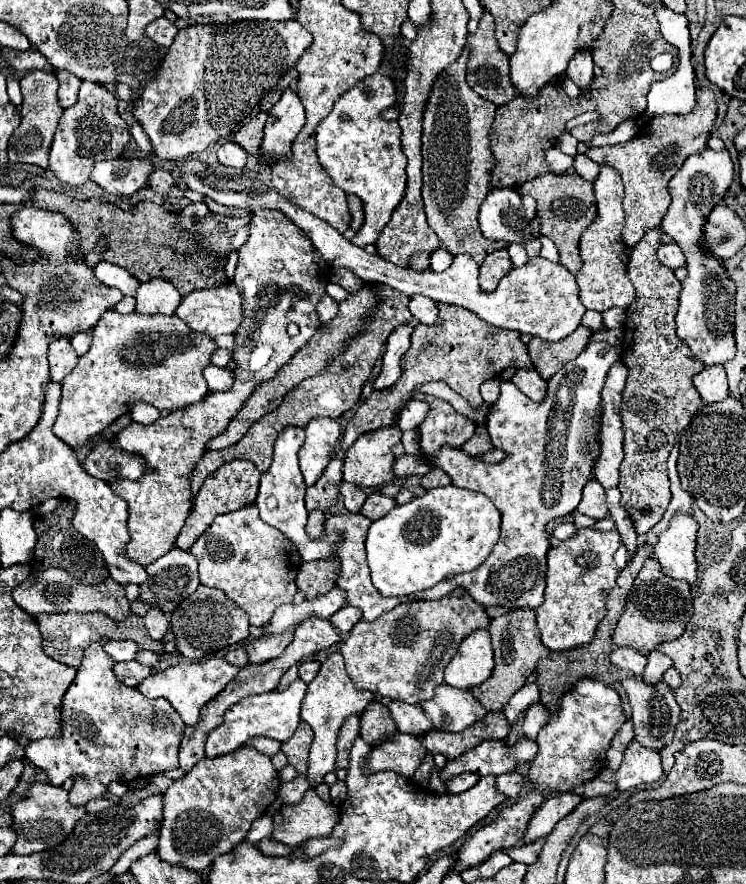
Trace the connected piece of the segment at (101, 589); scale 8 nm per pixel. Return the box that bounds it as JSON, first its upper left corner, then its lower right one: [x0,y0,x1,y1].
[12,567,130,621]

